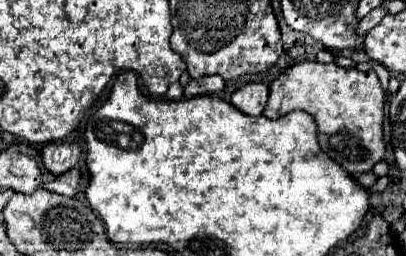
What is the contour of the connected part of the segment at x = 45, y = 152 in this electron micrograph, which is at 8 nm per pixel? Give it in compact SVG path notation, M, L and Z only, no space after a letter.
M60 141L60 143L48 143L40 149L42 155L42 163L44 167L54 173L54 175L62 175L70 169L74 169L80 161L80 147L76 143L70 141Z

